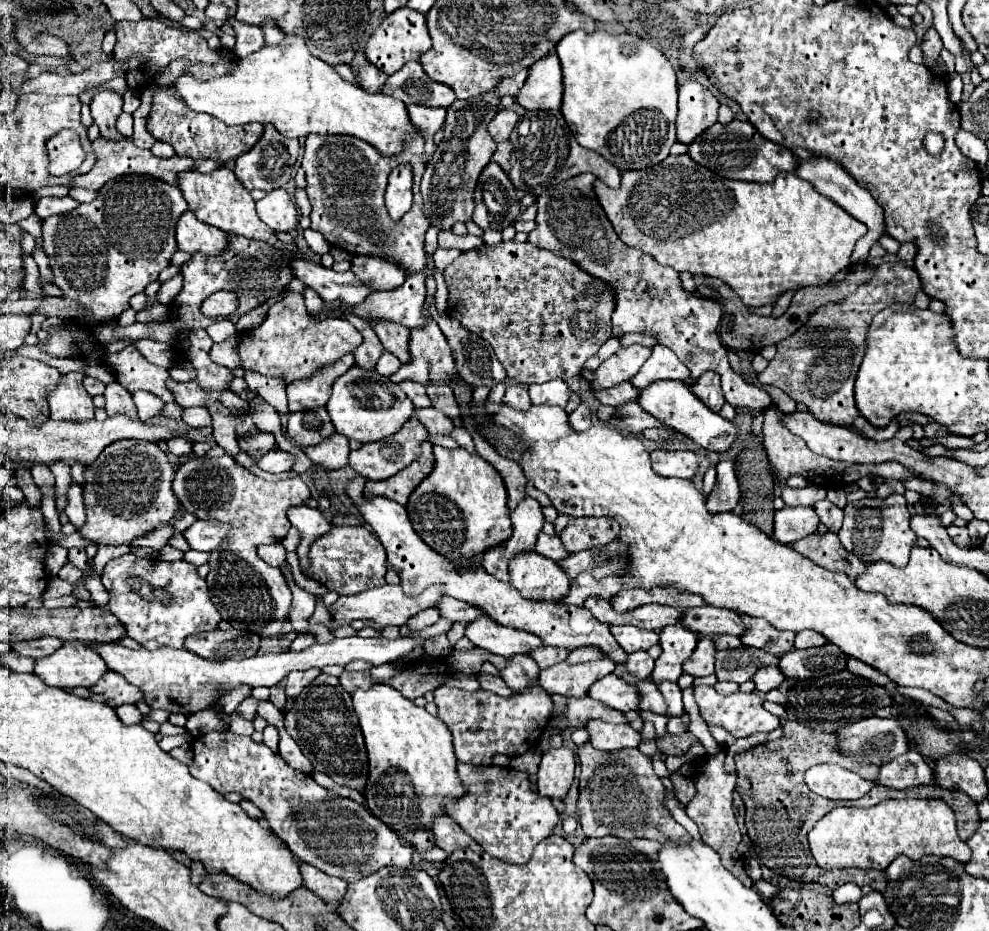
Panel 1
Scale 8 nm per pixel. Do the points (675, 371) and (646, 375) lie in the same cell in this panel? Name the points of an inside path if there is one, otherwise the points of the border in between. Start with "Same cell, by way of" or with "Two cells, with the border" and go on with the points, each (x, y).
Same cell, by way of (661, 373)

